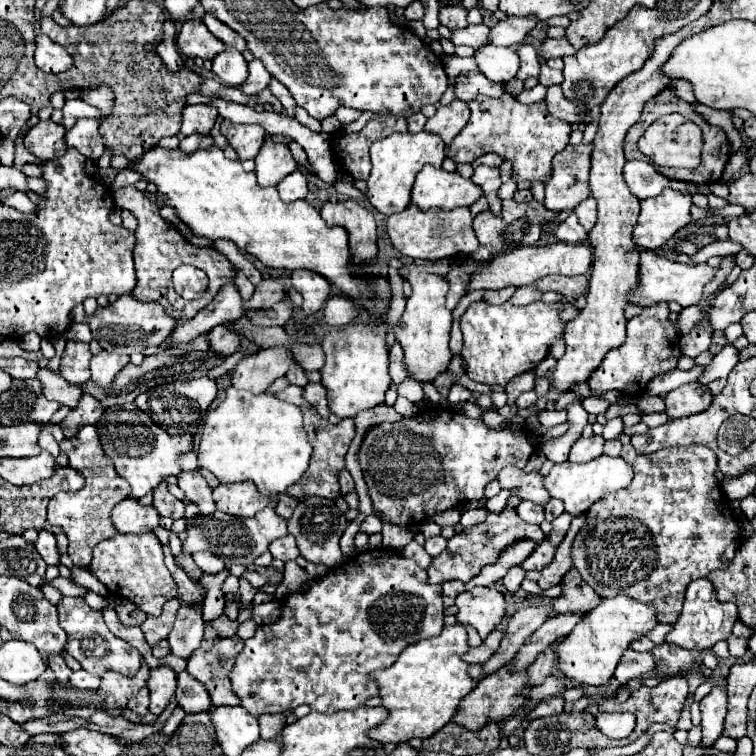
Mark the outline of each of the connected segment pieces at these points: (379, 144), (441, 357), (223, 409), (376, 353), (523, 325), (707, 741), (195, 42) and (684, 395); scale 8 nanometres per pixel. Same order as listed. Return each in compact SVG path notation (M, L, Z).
M420 131L420 133L392 133L390 137L372 143L370 157L372 157L372 173L368 179L368 201L384 215L400 213L410 203L410 189L420 173L420 169L430 163L434 167L442 167L446 157L446 145L440 135Z
M412 269L406 277L412 285L412 295L406 301L406 311L402 315L400 327L396 325L396 341L404 349L404 363L408 367L408 375L416 381L432 381L436 375L448 369L450 365L450 327L452 327L452 311L446 307L446 293L448 293L448 279Z
M230 386L226 389L226 399L216 409L212 409L204 419L200 449L198 449L198 463L200 467L206 467L208 471L212 471L222 483L252 481L264 497L276 497L280 493L286 493L286 489L304 475L304 471L308 469L312 451L314 447L310 445L308 433L302 425L302 411L296 405L278 401L270 393L254 395Z
M354 323L350 327L334 327L320 341L326 363L320 369L322 385L328 391L330 411L344 419L356 417L364 409L372 409L384 401L384 393L390 387L388 375L388 351L384 345L384 323Z
M480 299L466 309L460 327L464 335L464 349L460 355L466 375L472 381L504 387L512 377L536 369L536 365L546 359L552 343L564 337L566 321L560 319L558 303L536 301L530 305L514 305L506 301L502 305L490 305Z
M714 685L712 691L700 701L702 711L702 747L710 747L724 729L728 695L722 685Z
M190 19L180 27L176 45L184 55L202 59L212 59L216 53L226 49L226 45L208 31L202 19Z
M702 383L682 385L666 395L666 399L664 399L666 401L666 415L670 419L674 419L674 417L700 413L700 411L708 409L708 405L712 403L712 397L714 395L710 393L708 385L702 385Z

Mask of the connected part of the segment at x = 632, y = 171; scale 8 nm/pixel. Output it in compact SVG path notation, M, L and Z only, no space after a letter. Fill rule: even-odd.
M626 161L624 165L624 179L630 187L630 191L638 197L638 199L648 199L654 197L658 193L662 193L666 187L678 189L682 193L686 193L686 185L682 181L670 181L664 175L660 175L654 165L646 163L646 161Z

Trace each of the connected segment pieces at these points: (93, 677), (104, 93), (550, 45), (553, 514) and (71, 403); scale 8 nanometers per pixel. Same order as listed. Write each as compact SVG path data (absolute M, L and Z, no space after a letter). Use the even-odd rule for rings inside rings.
M80 669L80 671L74 671L70 675L70 685L80 687L80 689L98 689L100 687L100 675L86 673L84 669Z
M100 85L100 87L96 87L96 89L84 89L80 97L82 97L86 103L98 107L104 115L110 115L114 95L112 95L112 89L110 89L108 85Z
M566 37L562 39L546 39L542 43L542 49L540 49L540 55L544 59L552 59L552 57L564 57L564 55L574 55L576 49L570 45L570 41Z
M550 499L546 505L544 505L544 511L546 511L546 521L554 521L556 517L560 517L564 513L564 503L560 499Z
M48 367L40 369L38 379L42 381L42 393L48 399L54 399L54 401L58 401L62 405L68 405L68 407L76 407L78 405L78 401L82 397L80 385L68 383L58 371L50 371Z

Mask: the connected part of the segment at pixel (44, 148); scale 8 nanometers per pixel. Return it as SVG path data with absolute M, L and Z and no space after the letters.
M38 121L24 137L24 147L36 155L38 159L50 161L66 151L64 143L66 129L62 125L56 125L54 121Z

